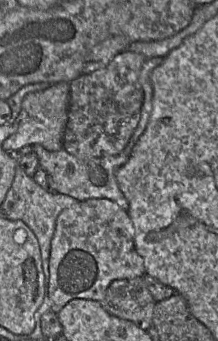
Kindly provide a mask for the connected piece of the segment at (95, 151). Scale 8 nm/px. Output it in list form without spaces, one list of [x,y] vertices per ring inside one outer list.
[[[126,50],[106,67],[82,74],[69,83],[70,106],[63,138],[63,148],[68,153],[89,160],[123,151],[140,119],[144,92],[139,75],[146,60],[144,55]]]

